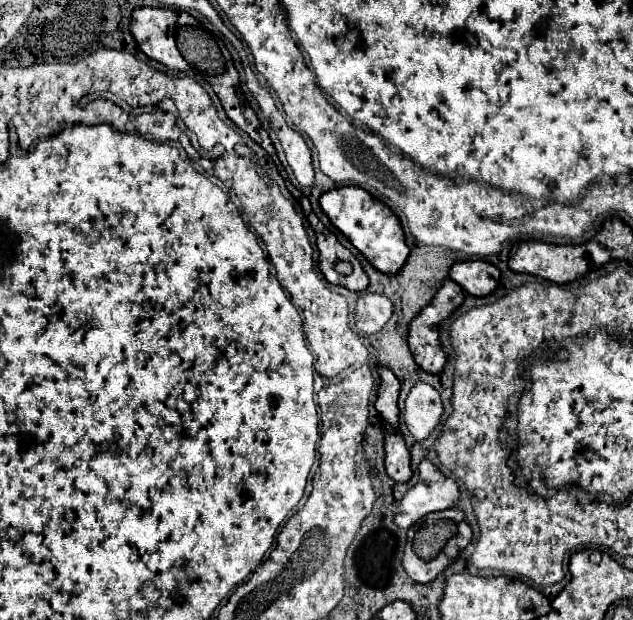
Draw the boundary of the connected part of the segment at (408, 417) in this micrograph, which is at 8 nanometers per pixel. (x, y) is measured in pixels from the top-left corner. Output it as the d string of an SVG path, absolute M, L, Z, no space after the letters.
M414 384L406 398L406 412L404 420L410 434L422 442L426 440L432 430L438 426L442 416L442 402L440 394L430 384Z

